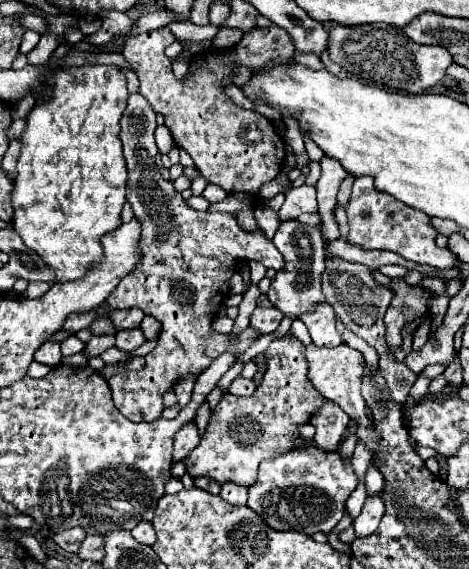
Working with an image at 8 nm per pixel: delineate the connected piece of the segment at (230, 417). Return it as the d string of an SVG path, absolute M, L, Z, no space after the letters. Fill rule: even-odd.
M285 337L273 341L265 351L267 371L261 385L249 397L235 397L225 393L211 413L211 421L201 435L201 443L183 459L191 477L211 477L217 483L253 485L259 463L305 445L299 427L311 423L317 409L325 405L325 397L307 379L305 345L299 339Z

